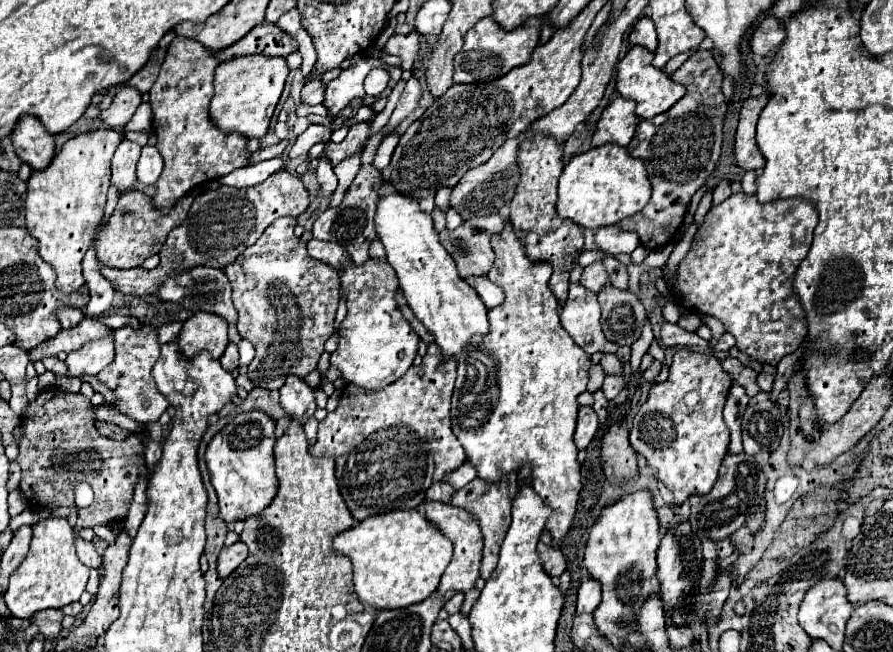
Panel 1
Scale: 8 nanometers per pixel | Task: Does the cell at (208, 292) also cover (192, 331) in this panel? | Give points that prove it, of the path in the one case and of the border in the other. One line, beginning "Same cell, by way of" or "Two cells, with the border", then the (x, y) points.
Two cells, with the border (191, 314), (199, 312), (215, 313), (216, 315), (223, 317), (229, 324)

